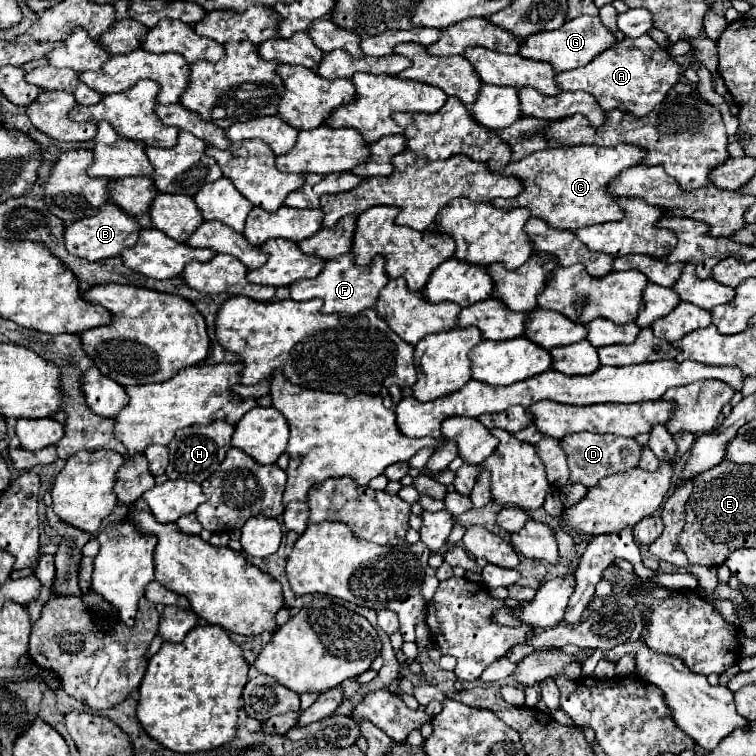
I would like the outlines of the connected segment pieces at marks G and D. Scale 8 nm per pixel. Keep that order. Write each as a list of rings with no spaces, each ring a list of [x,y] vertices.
[[[578,16],[574,20],[564,22],[558,30],[550,32],[538,32],[530,38],[526,38],[520,46],[520,56],[526,56],[536,62],[548,62],[552,64],[554,72],[564,72],[564,70],[574,70],[580,66],[586,66],[590,60],[594,60],[600,52],[610,48],[616,42],[616,38],[602,26],[598,16]]]
[[[578,432],[562,438],[562,448],[566,448],[568,454],[570,480],[584,484],[586,488],[598,486],[602,476],[612,476],[616,472],[636,468],[642,450],[642,446],[634,438],[622,438],[614,434],[590,434],[590,432]]]

